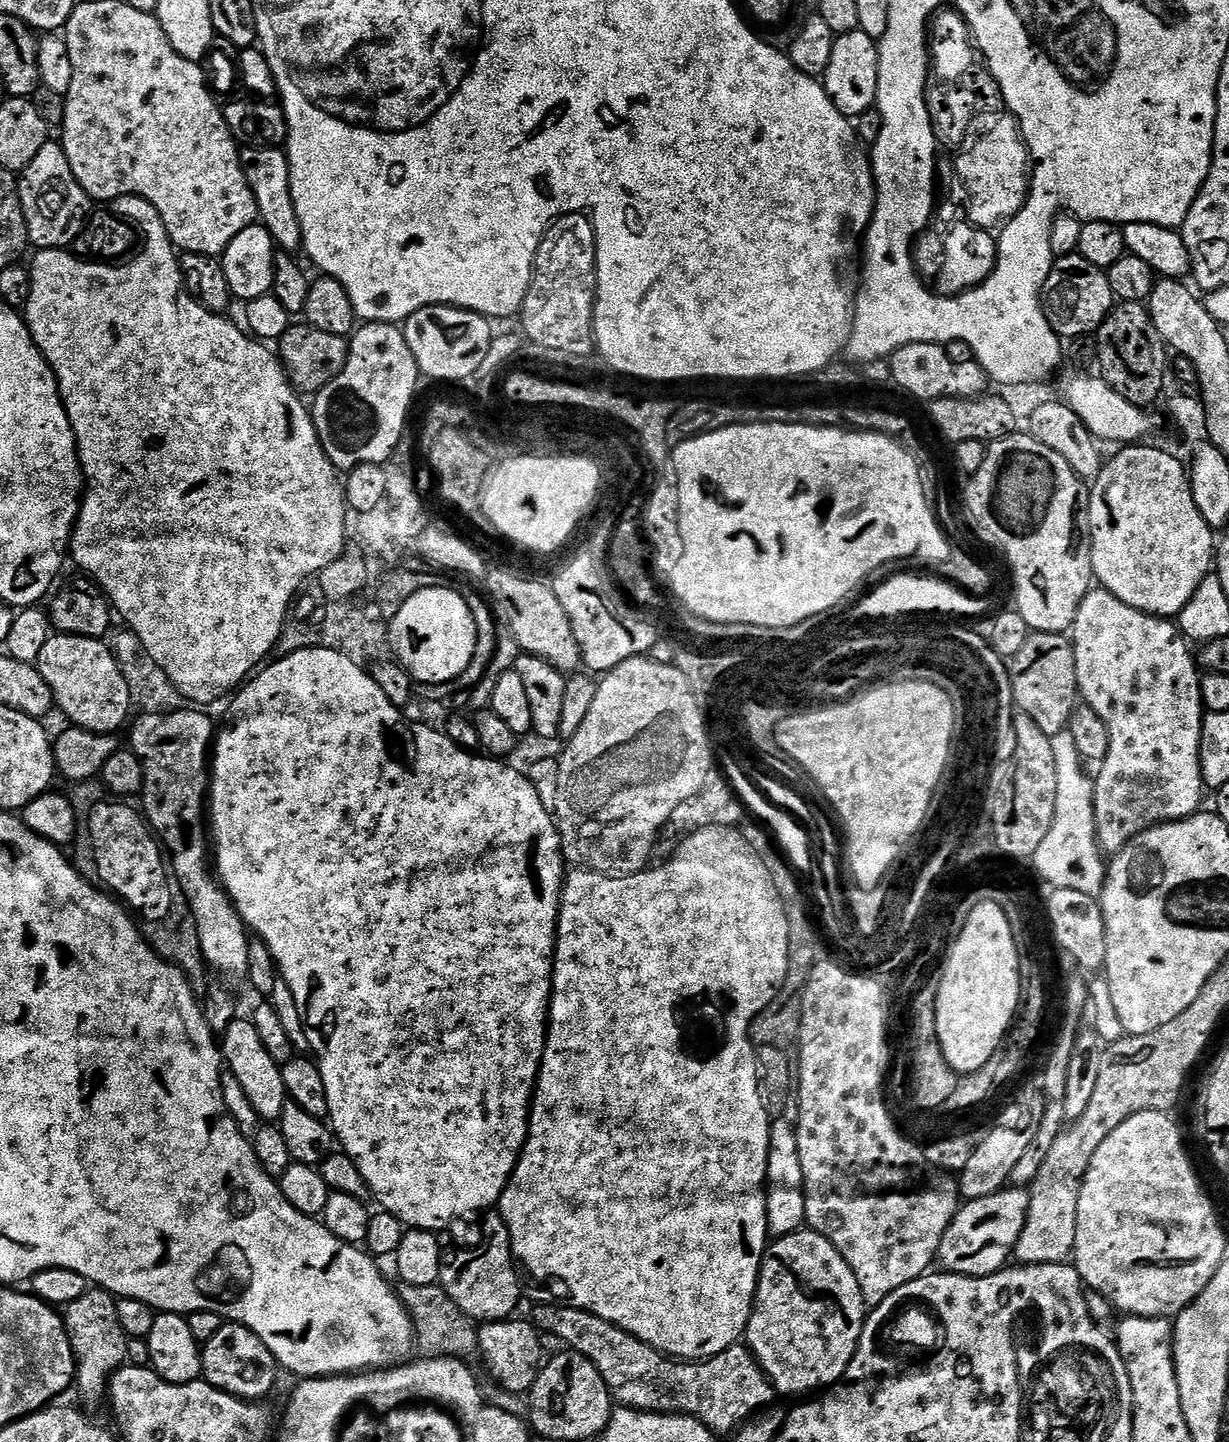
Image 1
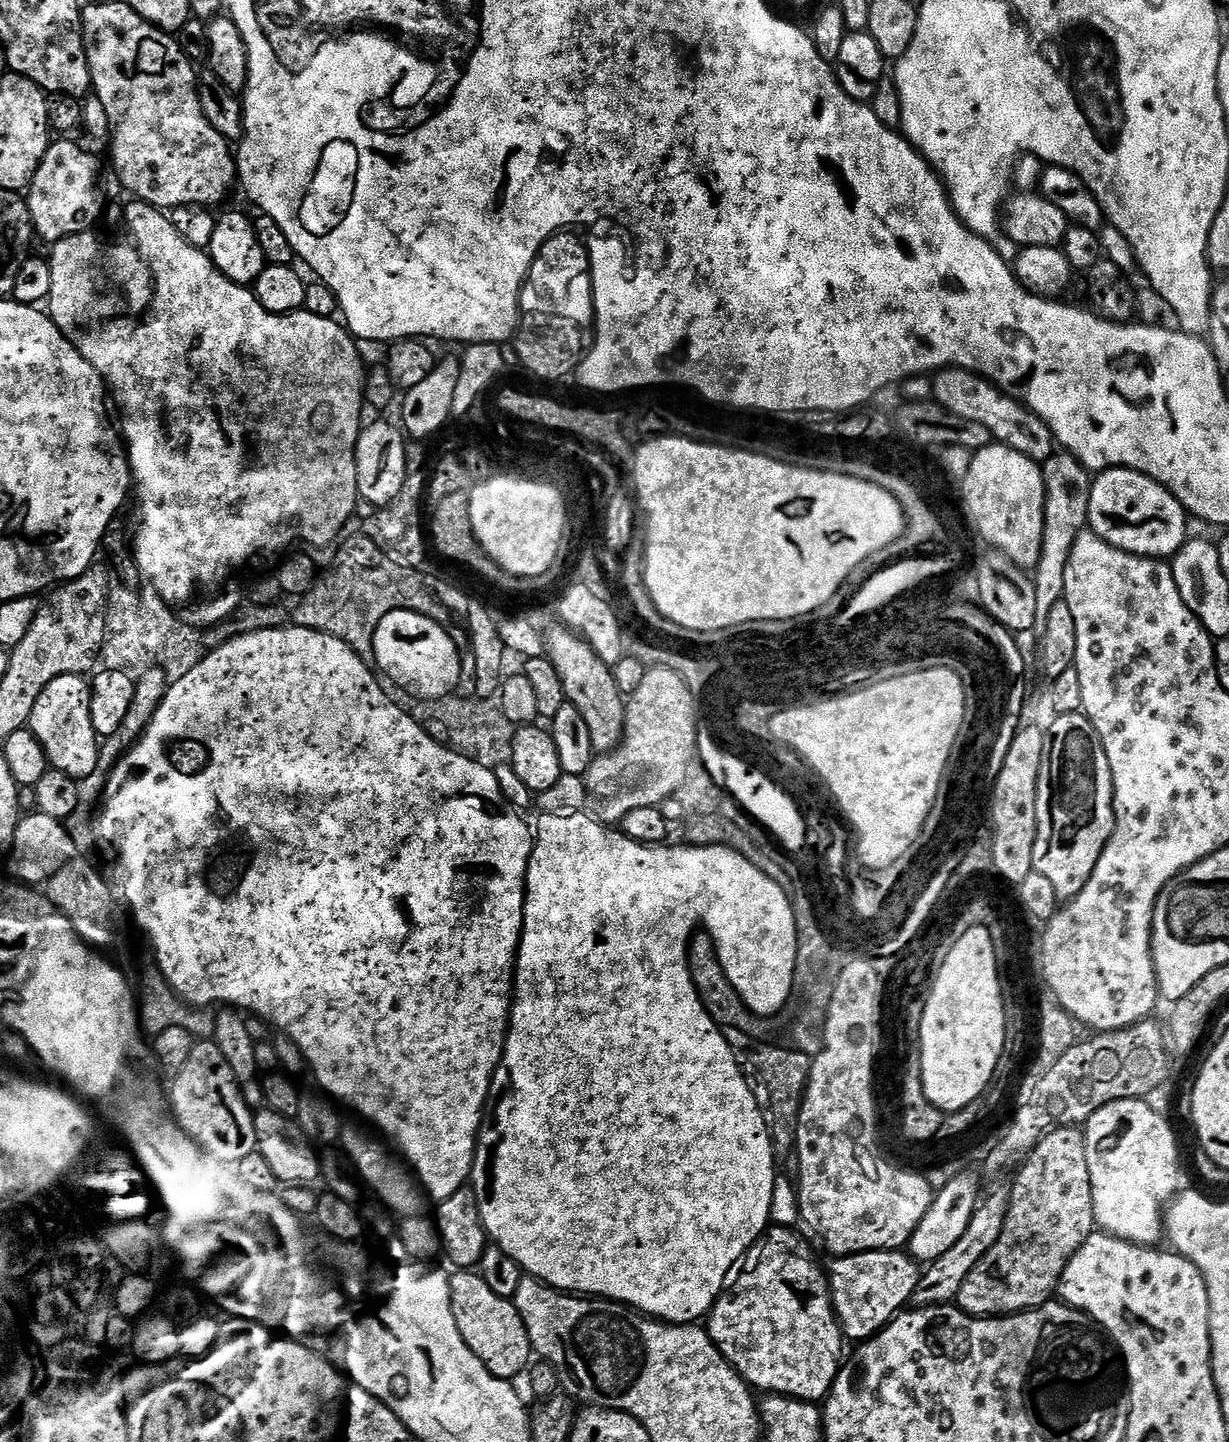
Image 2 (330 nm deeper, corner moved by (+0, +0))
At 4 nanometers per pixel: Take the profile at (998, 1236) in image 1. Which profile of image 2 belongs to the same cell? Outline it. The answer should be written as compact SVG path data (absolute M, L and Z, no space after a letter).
M907 1251L895 1252L856 1252L853 1256L838 1256L830 1264L830 1287L832 1289L832 1306L836 1309L836 1318L840 1321L841 1329L849 1341L860 1340L867 1342L890 1321L895 1320L901 1312L909 1307L911 1298L920 1282L922 1268L913 1260Z

